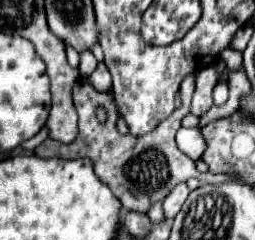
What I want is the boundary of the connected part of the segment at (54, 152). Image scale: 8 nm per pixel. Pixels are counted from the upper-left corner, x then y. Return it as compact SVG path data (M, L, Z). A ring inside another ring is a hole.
M79 78L73 88L73 102L79 114L79 136L67 146L57 144L55 140L45 140L41 146L35 148L35 154L41 158L65 158L65 160L77 160L77 158L91 158L97 176L111 188L111 192L117 196L121 206L127 212L141 212L147 214L147 210L163 202L165 196L181 182L187 182L191 176L195 176L204 183L224 183L234 181L237 178L230 174L211 174L210 172L200 173L195 170L195 162L185 156L177 144L175 134L181 128L183 116L189 112L189 98L181 100L181 106L165 118L157 130L145 134L145 136L131 136L121 134L117 130L117 106L111 98L111 92L97 92L93 86ZM103 104L107 108L107 122L99 124L95 118L95 108Z

